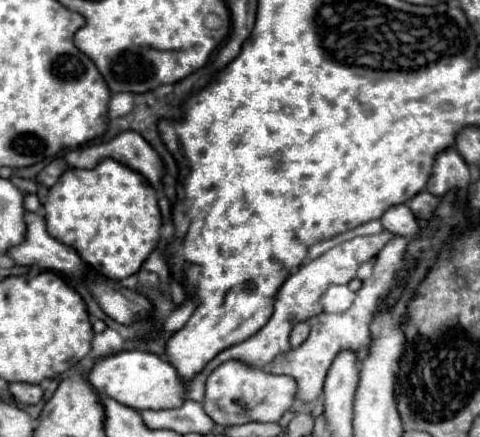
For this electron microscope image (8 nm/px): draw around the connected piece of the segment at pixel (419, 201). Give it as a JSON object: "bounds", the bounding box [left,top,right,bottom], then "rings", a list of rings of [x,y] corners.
{"bounds":[407,191,439,219],"rings":[[[421,191],[411,201],[407,201],[407,205],[415,213],[415,217],[419,217],[419,219],[431,219],[435,207],[439,205],[439,197],[431,197],[431,193]]]}

